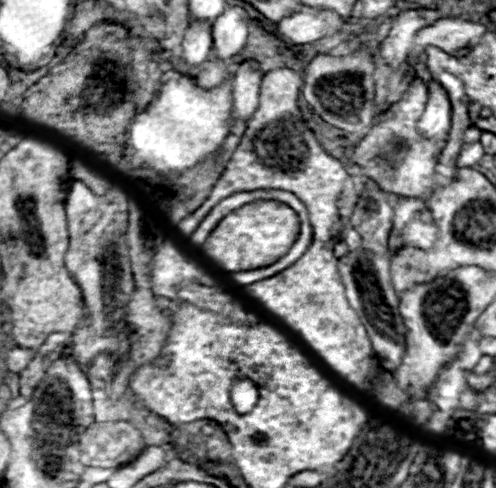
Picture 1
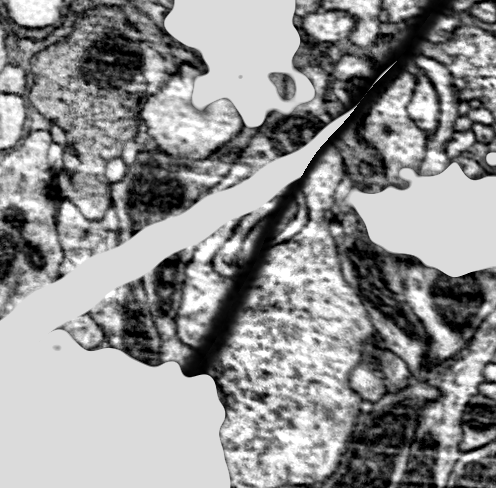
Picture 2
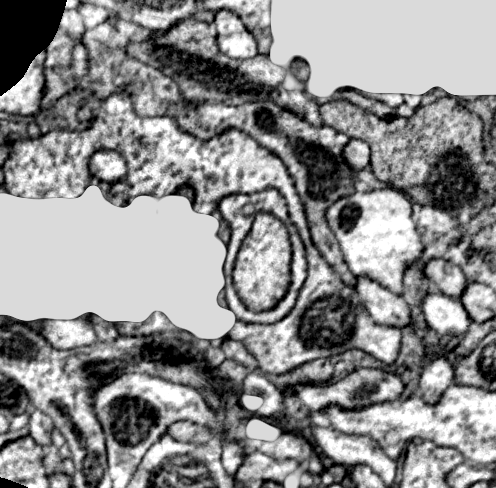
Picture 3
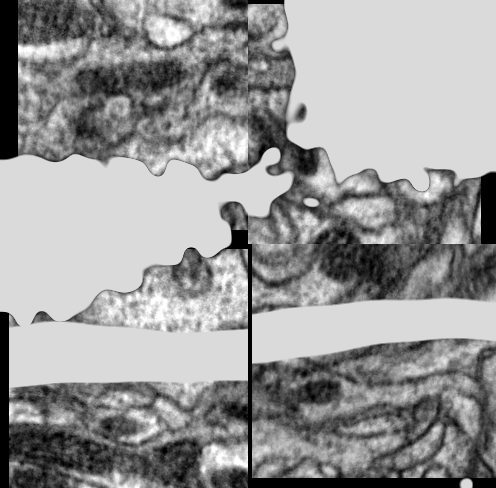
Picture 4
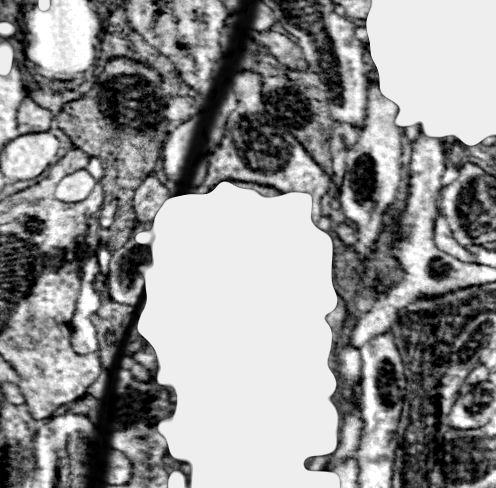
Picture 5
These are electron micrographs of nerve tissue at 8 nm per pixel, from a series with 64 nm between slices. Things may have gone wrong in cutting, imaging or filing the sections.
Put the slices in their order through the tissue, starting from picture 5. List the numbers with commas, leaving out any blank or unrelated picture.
5, 4, 3, 2, 1

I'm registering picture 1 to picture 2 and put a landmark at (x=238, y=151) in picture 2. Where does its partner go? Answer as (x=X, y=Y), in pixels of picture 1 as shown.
(x=222, y=170)

